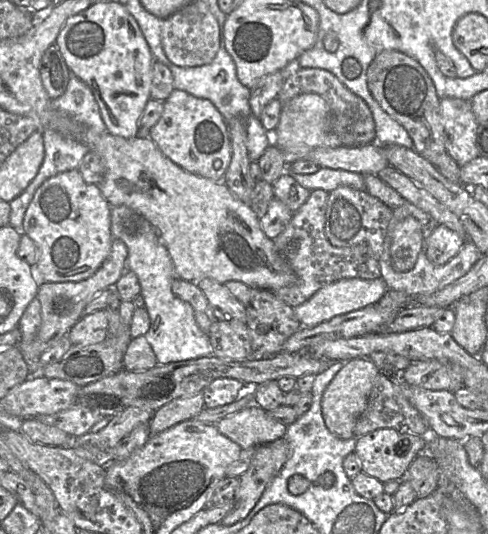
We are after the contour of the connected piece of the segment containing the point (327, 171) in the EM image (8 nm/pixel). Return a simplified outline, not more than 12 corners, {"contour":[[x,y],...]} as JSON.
{"contour":[[321,167],[313,174],[291,173],[310,191],[339,186],[365,190],[364,175]]}

